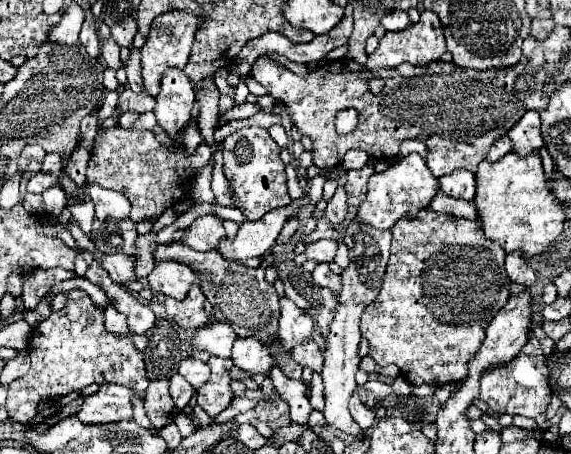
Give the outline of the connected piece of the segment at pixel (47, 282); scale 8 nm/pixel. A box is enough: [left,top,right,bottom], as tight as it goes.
[21,270,75,310]

